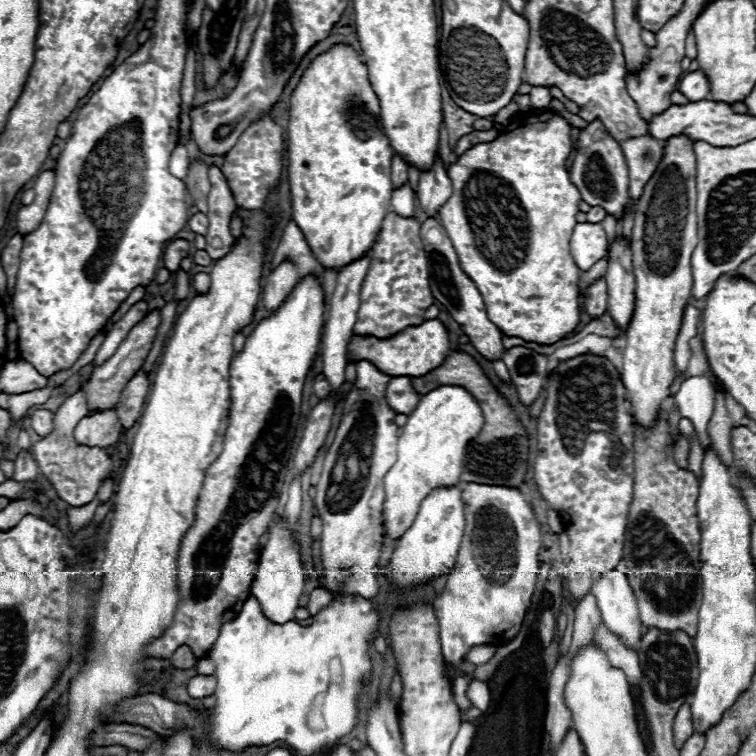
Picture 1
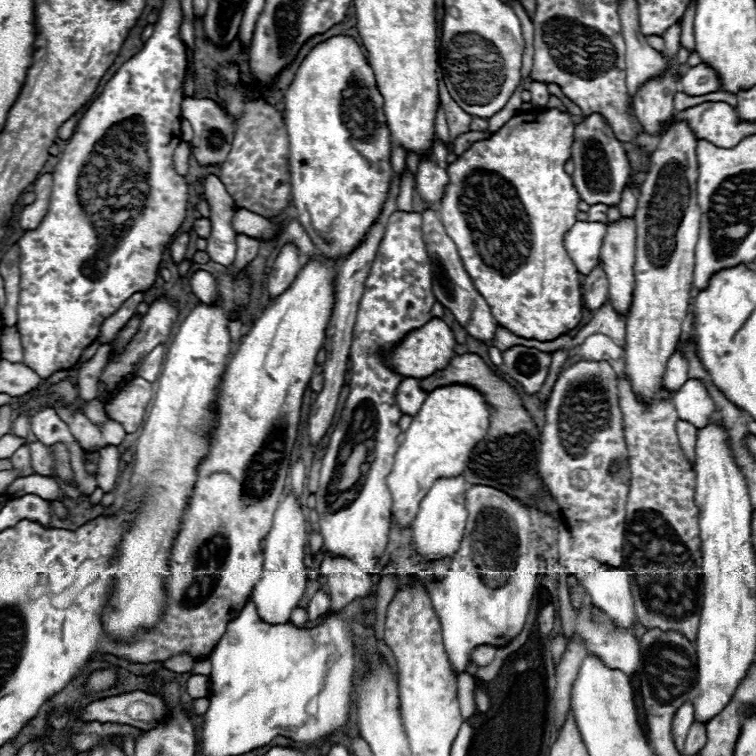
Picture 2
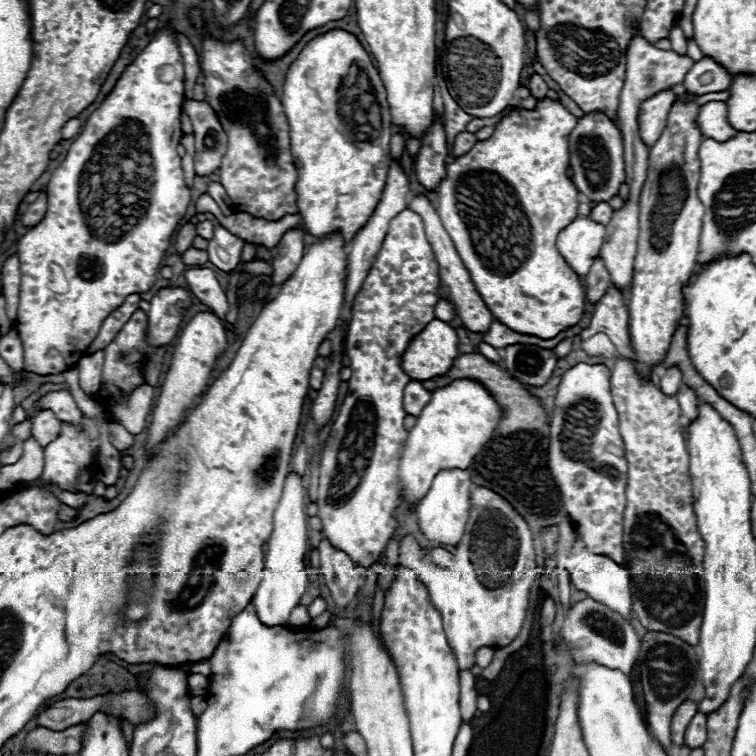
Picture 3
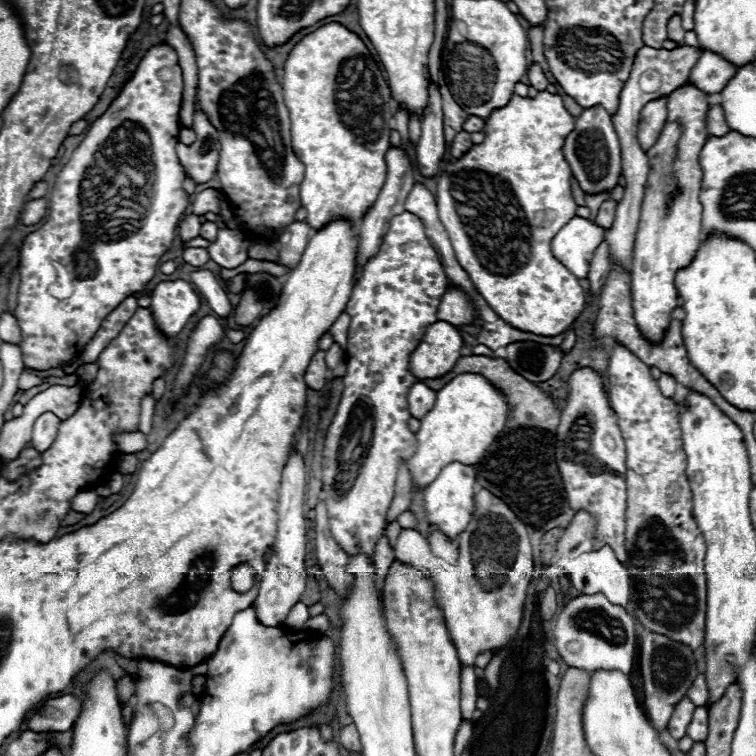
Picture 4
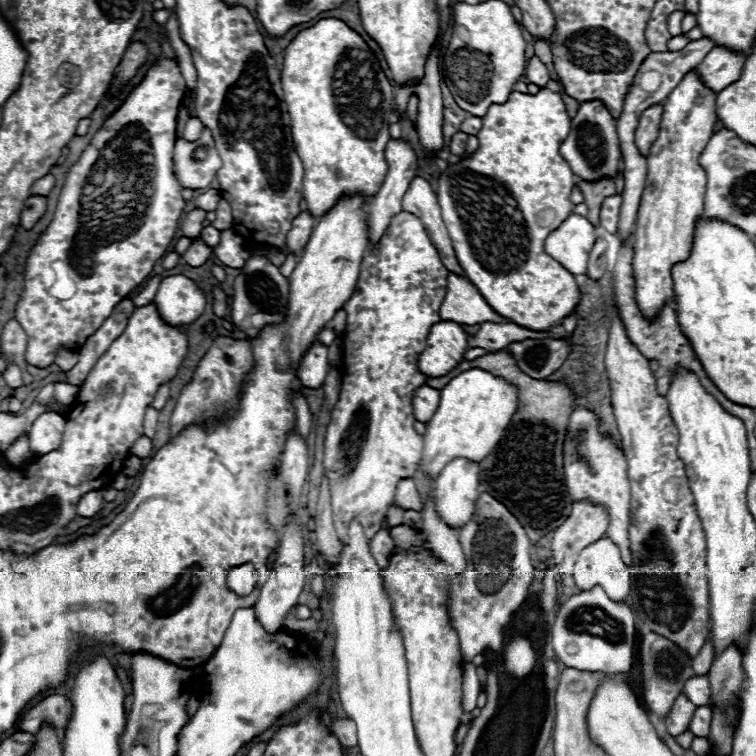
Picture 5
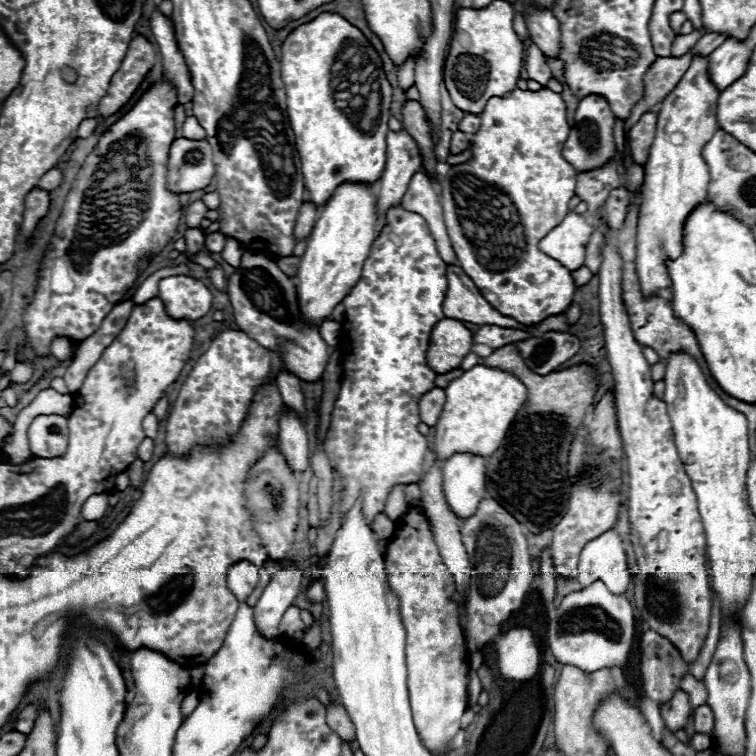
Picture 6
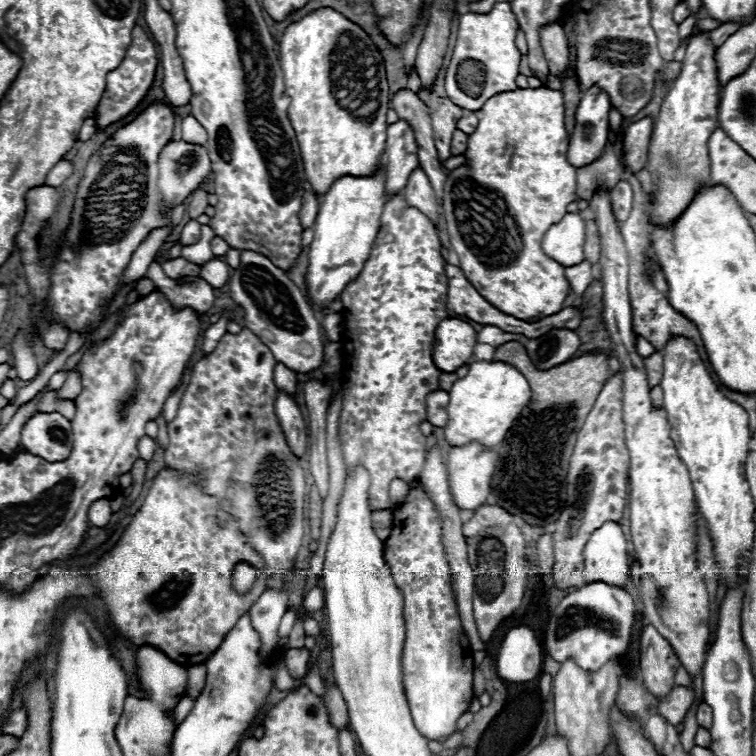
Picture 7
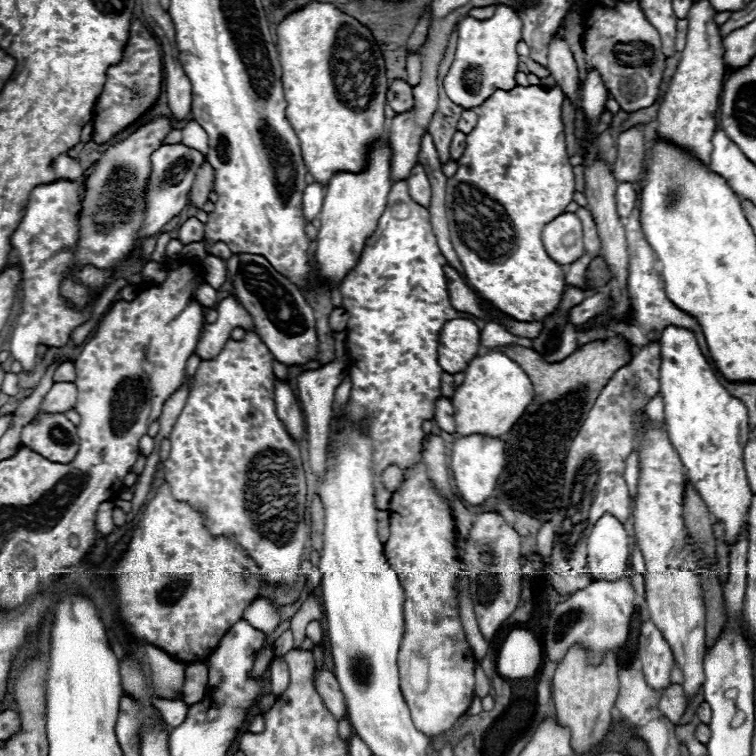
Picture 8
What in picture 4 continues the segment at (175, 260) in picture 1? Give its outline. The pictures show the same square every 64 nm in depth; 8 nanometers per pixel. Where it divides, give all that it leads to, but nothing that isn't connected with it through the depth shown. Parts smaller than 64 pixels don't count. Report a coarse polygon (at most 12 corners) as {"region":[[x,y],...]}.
{"region":[[188,216],[178,226],[178,236],[188,242],[200,232],[200,218]]}

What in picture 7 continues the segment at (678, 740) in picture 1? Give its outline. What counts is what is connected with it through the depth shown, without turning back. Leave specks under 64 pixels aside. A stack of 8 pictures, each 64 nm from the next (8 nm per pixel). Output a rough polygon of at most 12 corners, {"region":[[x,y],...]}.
{"region":[[676,686],[658,712],[668,724],[682,724],[692,700],[692,690]]}

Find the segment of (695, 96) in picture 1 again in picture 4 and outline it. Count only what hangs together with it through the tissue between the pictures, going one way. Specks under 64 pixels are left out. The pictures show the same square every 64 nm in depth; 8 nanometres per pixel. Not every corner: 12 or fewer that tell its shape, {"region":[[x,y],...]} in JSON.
{"region":[[704,52],[688,82],[708,94],[722,92],[738,68]]}

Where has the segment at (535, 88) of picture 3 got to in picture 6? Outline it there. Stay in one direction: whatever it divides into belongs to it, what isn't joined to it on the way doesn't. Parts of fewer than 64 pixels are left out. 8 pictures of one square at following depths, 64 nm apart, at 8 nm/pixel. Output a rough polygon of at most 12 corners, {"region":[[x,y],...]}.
{"region":[[536,44],[526,54],[530,80],[546,86],[552,78],[548,64]]}

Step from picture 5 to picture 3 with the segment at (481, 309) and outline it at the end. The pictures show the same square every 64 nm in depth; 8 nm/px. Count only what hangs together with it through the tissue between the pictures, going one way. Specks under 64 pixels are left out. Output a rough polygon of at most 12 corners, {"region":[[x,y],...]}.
{"region":[[438,300],[434,314],[438,320],[452,320],[454,308],[444,300]]}

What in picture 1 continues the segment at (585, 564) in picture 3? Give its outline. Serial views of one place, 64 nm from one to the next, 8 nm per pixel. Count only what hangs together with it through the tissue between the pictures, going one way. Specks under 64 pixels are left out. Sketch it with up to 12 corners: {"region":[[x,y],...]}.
{"region":[[628,578],[592,584],[604,626],[638,650],[642,622]]}

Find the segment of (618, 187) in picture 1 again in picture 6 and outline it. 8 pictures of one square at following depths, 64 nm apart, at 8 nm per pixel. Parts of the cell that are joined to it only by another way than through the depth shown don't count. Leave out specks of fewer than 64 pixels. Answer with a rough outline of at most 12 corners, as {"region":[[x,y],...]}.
{"region":[[602,96],[580,100],[562,156],[588,172],[616,156]]}

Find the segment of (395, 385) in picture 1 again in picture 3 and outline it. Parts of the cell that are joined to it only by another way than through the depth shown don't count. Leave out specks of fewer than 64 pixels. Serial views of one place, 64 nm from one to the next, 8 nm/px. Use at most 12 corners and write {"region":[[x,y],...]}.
{"region":[[410,380],[402,398],[406,414],[418,416],[432,392]]}

